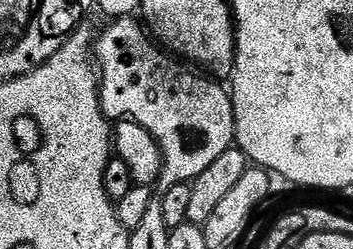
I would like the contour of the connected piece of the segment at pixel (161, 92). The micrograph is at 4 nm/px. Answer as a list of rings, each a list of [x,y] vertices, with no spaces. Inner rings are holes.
[[[135,17],[115,19],[95,39],[100,107],[110,120],[142,124],[142,128],[160,143],[160,151],[164,153],[161,187],[183,182],[190,184],[202,176],[222,152],[233,149],[236,113],[232,107],[232,95],[216,83],[219,81],[215,77],[189,68],[167,49],[157,45],[153,35],[136,21]]]

